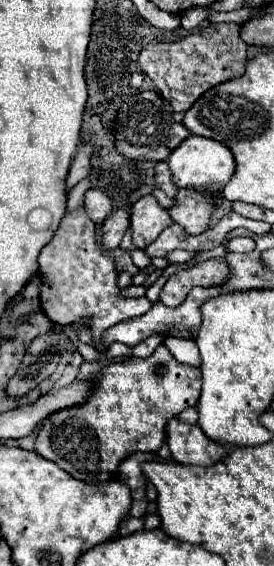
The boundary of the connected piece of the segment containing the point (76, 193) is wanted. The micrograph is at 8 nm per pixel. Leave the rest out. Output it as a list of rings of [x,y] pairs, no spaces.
[[[81,180],[81,182],[69,192],[69,196],[67,196],[67,212],[75,212],[77,208],[83,206],[83,196],[85,196],[85,192],[87,192],[89,188],[91,188],[89,180]]]

